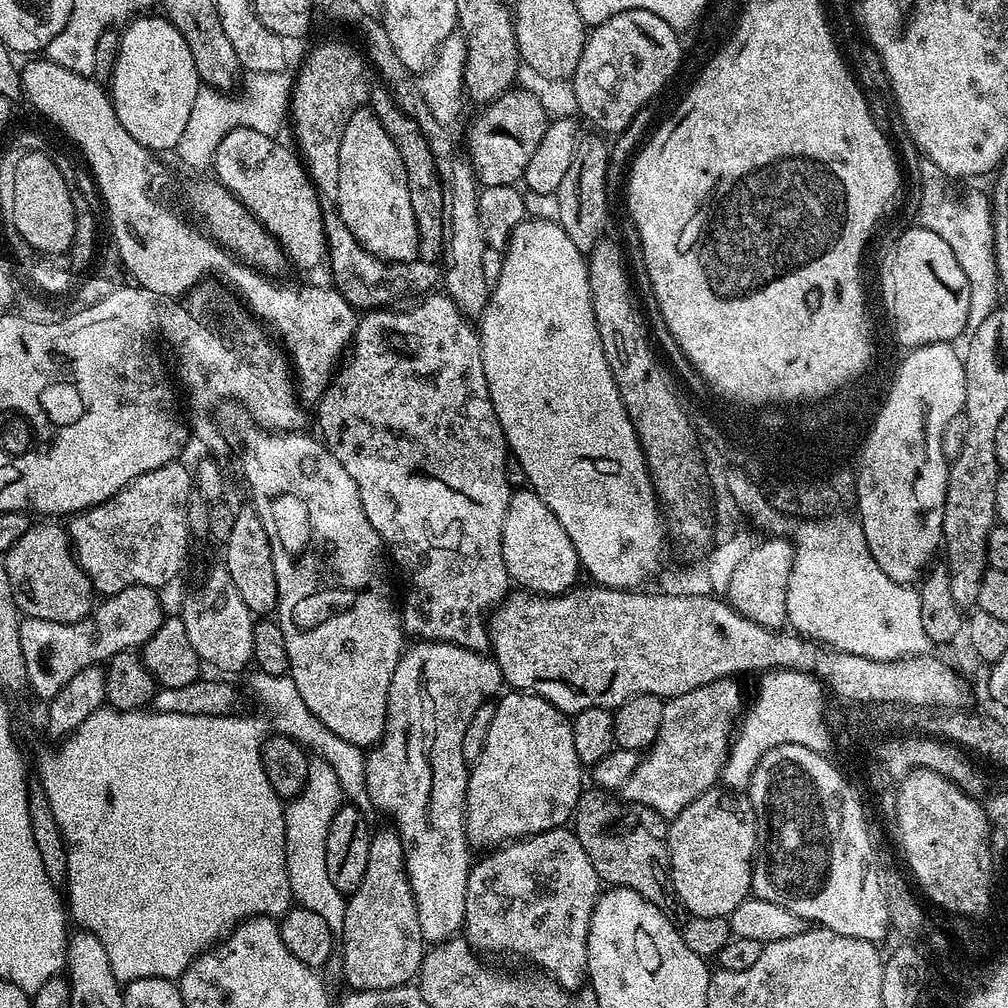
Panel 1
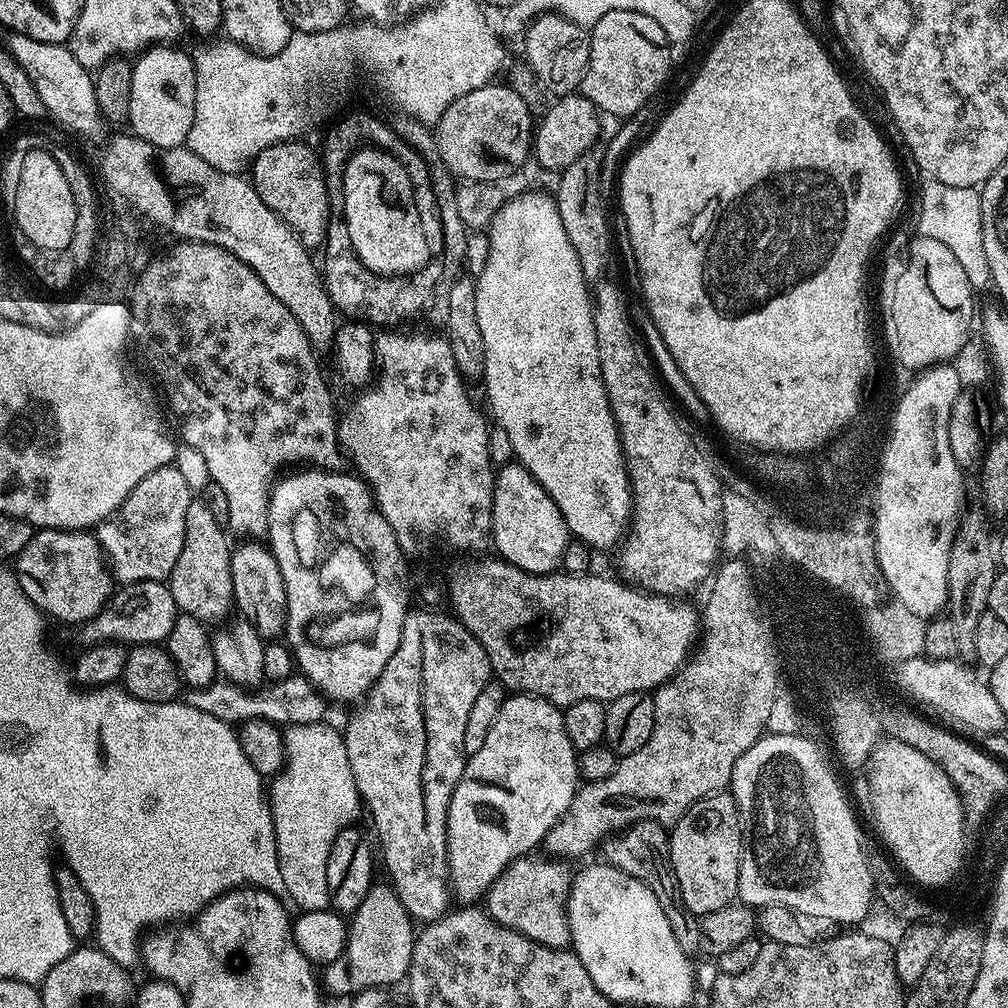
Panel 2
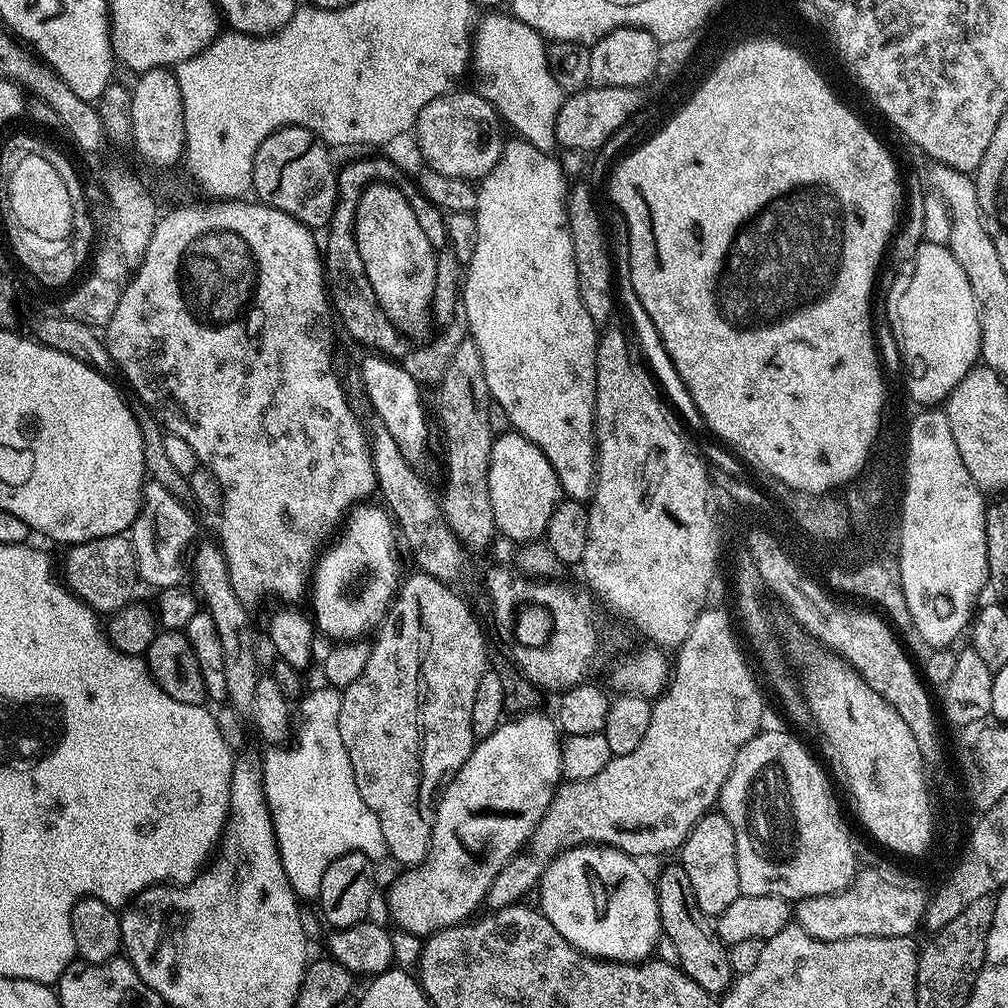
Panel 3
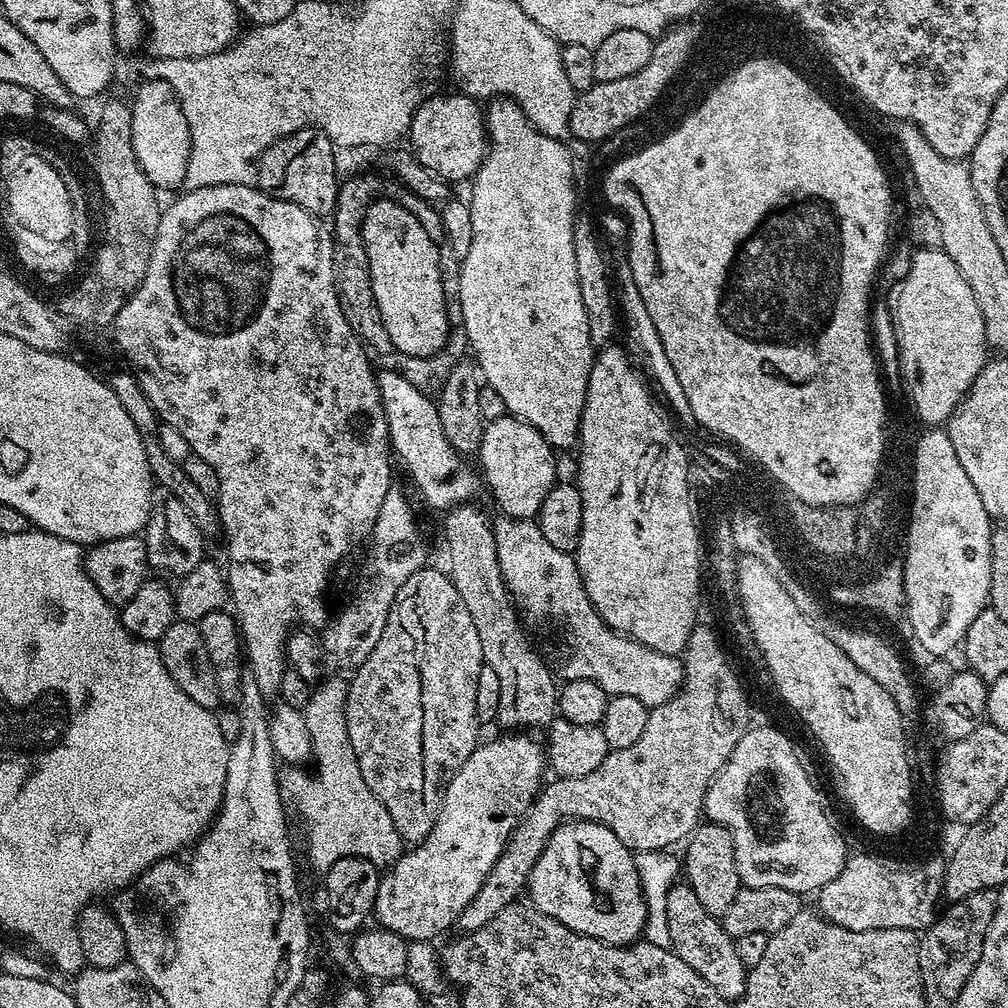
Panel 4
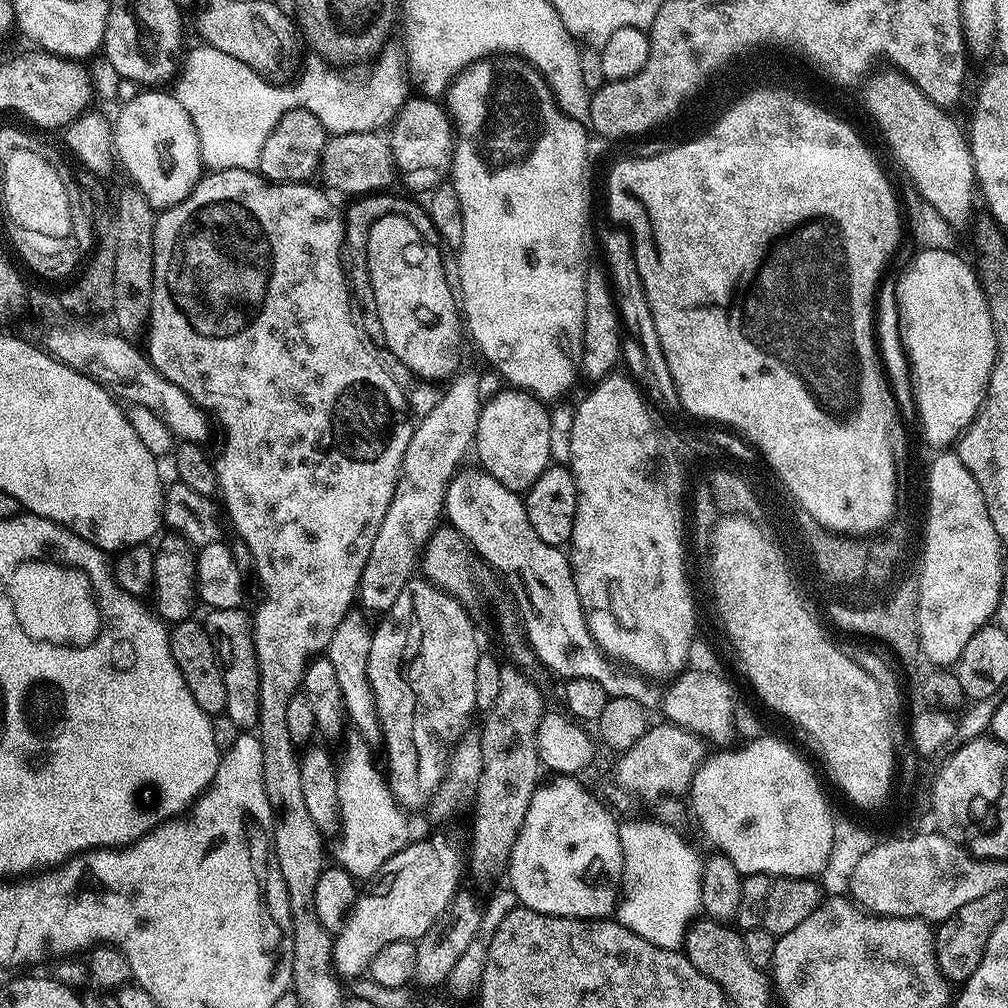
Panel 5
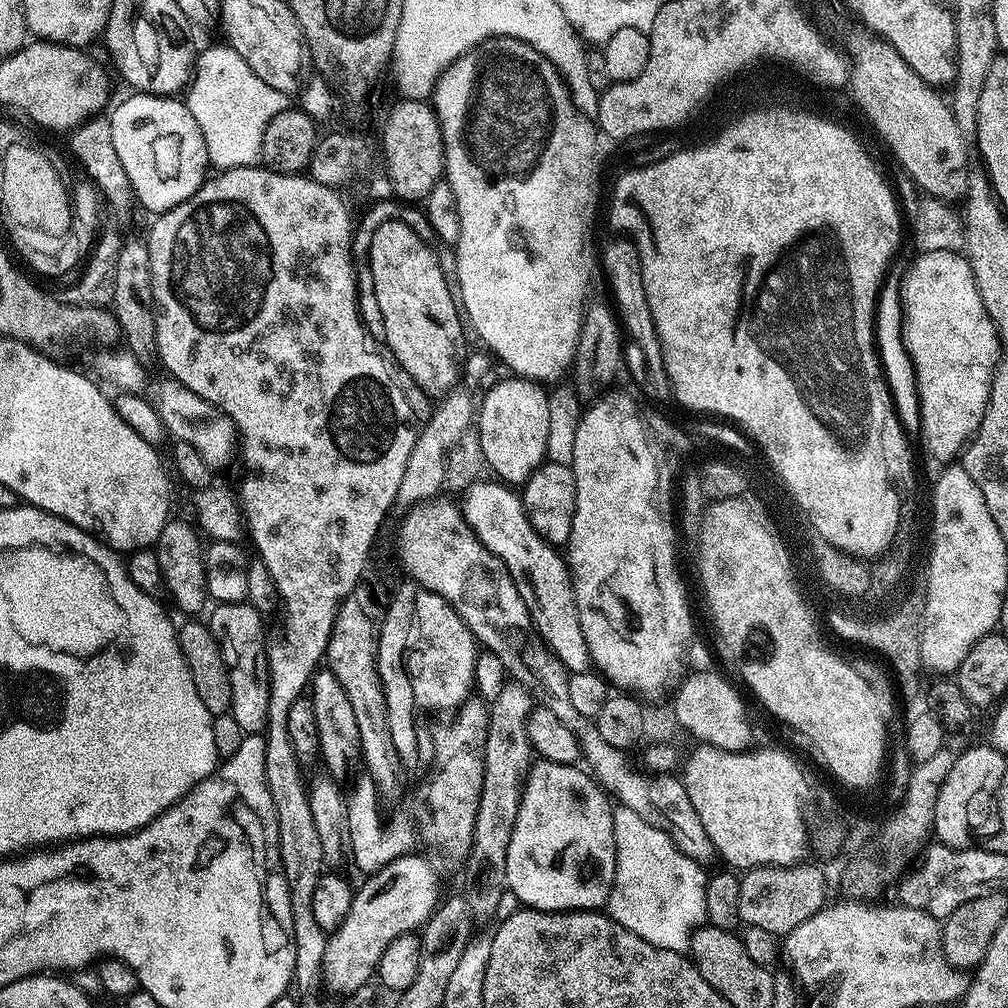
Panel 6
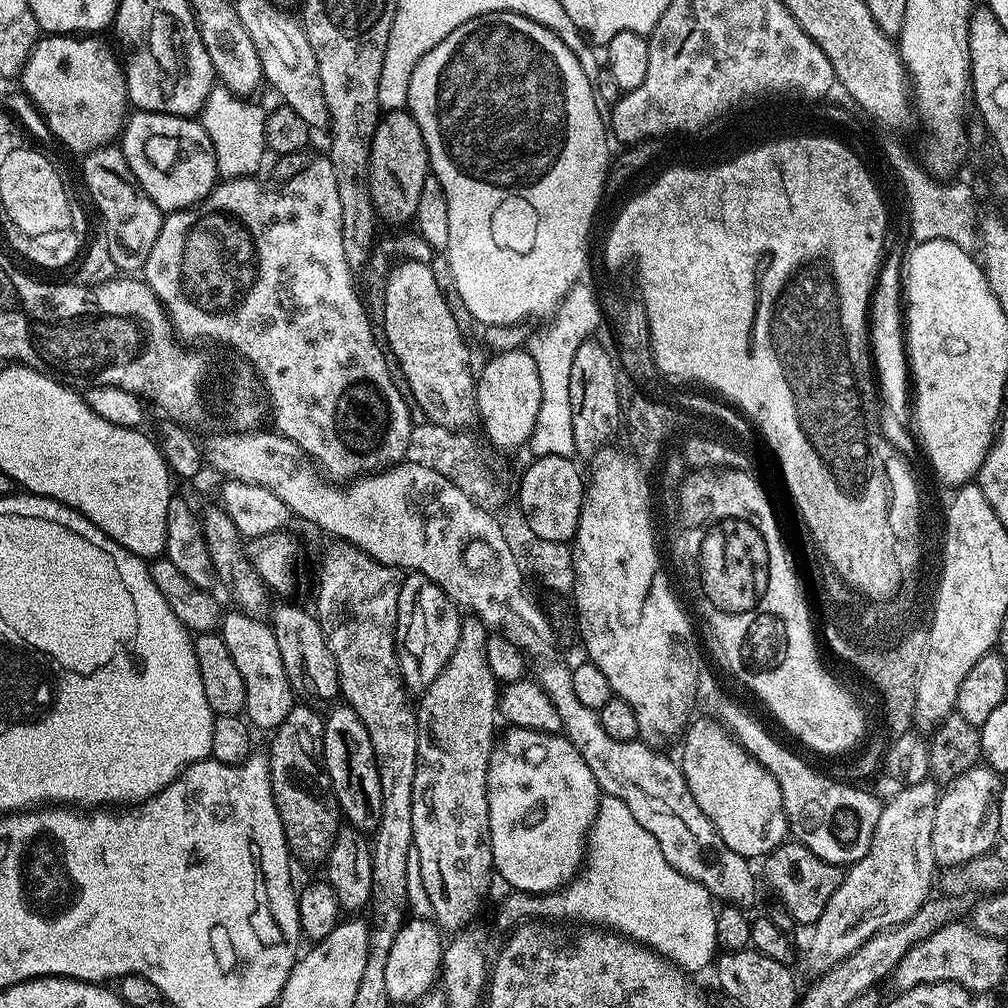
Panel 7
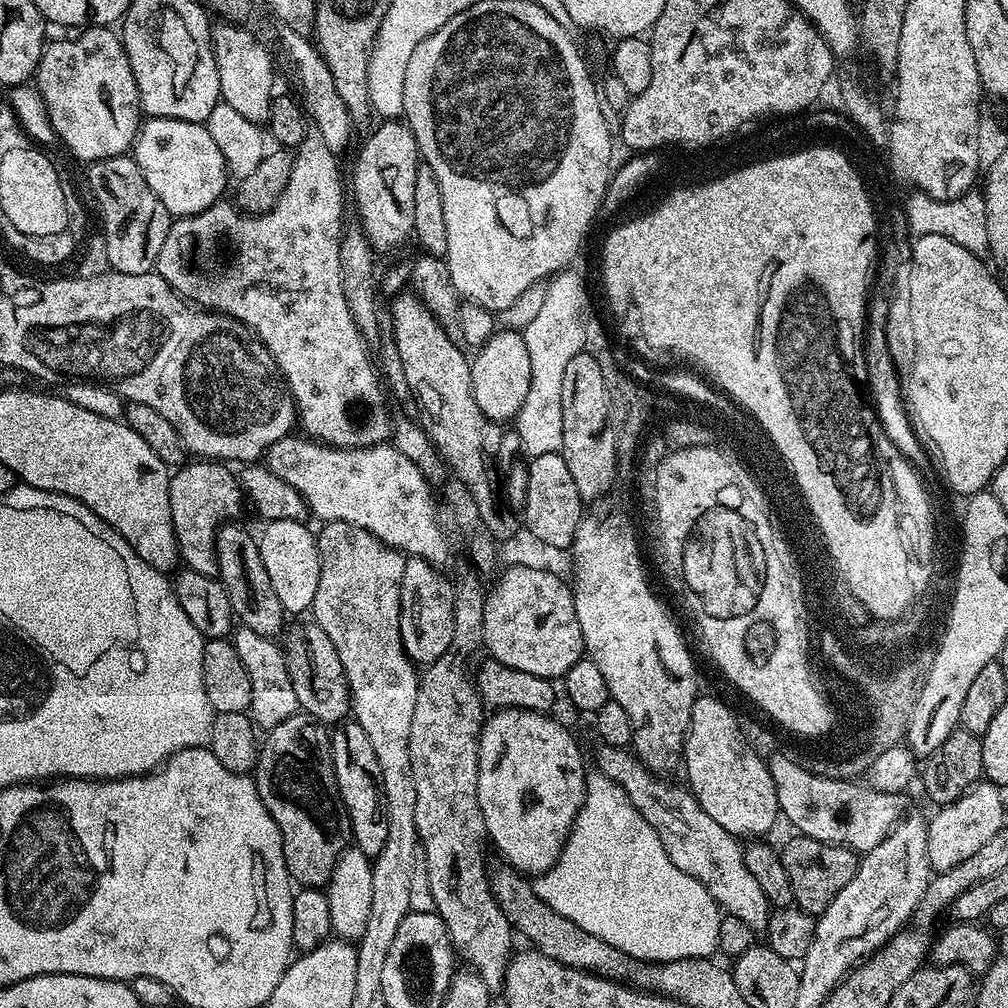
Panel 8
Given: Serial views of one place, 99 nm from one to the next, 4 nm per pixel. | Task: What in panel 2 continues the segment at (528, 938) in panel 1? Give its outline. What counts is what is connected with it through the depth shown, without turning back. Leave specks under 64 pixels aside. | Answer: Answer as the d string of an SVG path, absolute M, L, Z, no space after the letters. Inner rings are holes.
M529 854L512 865L489 886L486 893L486 911L496 923L506 926L515 932L521 932L526 938L530 938L539 944L545 944L551 948L567 949L569 947L572 931L568 925L568 892L572 889L574 879L573 869L568 869L563 859L547 858L539 860L536 854Z

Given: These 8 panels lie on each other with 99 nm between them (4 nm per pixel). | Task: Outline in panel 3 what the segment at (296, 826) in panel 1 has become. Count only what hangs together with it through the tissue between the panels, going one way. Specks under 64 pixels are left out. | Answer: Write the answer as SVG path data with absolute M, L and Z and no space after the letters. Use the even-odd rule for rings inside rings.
M331 686L323 687L306 692L298 702L292 718L294 744L267 747L260 760L280 861L300 898L319 890L326 866L342 854L361 852L373 862L388 856L382 826L358 794L349 752L338 731L342 694Z

